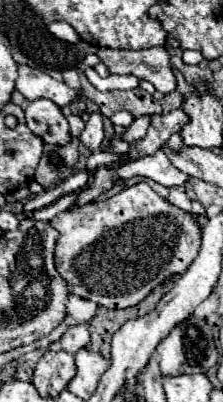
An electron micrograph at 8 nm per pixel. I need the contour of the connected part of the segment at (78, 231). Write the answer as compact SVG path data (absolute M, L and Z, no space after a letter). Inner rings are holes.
M136 183L132 187L126 187L114 197L104 199L104 201L72 205L70 209L58 213L48 223L60 233L56 241L56 249L54 249L56 271L70 285L70 293L82 299L94 301L106 309L126 309L126 307L138 305L162 281L166 281L174 273L184 273L200 249L200 229L192 221L192 215L170 205L166 199L154 193L148 183ZM120 237L124 241L126 259L122 257L122 253L114 249L116 247L114 241Z

